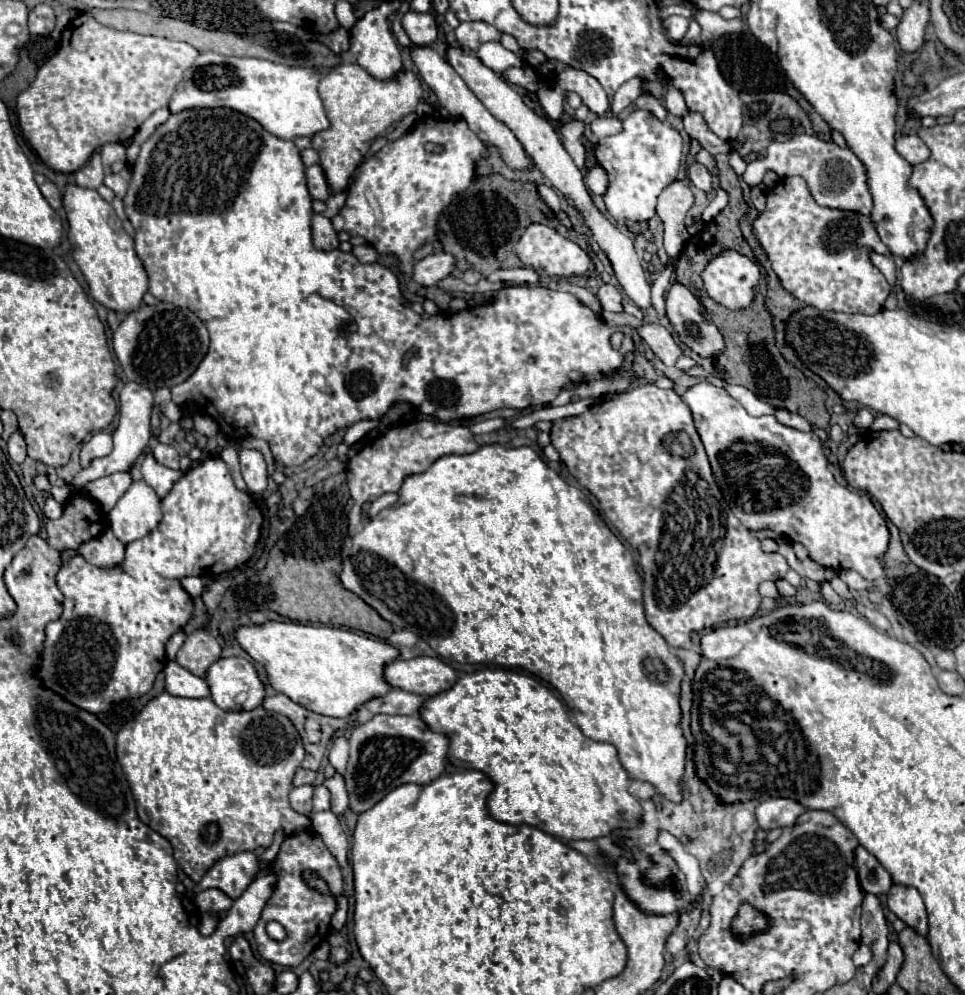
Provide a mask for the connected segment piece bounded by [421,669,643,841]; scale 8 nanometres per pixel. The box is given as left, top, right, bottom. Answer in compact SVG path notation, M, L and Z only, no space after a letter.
M483 669L463 675L449 691L429 697L421 707L421 719L437 733L449 737L449 761L459 769L477 769L487 773L495 789L487 799L493 819L511 825L531 825L561 841L599 839L615 829L643 825L643 807L629 793L631 777L617 757L611 743L585 737L571 721L565 705L551 689L531 675L509 669Z

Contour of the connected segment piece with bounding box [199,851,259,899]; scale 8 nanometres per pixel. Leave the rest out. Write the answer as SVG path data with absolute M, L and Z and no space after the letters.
M249 851L245 853L235 853L235 855L227 855L223 859L219 859L201 879L199 887L201 889L209 889L209 887L217 887L221 891L225 891L231 899L237 899L245 887L247 887L247 879L253 879L259 873L259 865L257 865L257 857Z

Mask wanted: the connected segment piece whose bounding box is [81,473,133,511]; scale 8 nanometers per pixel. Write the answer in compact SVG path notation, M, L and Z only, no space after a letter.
M113 473L95 481L89 481L81 493L87 493L87 497L91 497L103 511L111 511L117 503L119 497L123 497L123 493L127 491L127 487L131 485L131 475L129 473Z

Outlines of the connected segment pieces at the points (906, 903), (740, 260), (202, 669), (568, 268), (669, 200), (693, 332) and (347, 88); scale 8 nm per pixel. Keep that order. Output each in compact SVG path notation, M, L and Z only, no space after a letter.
M893 885L887 895L887 905L907 927L915 929L923 937L929 933L927 911L917 889Z
M725 249L705 265L701 279L703 279L705 291L709 293L709 297L713 301L717 301L719 305L723 305L731 311L737 311L737 309L747 309L753 303L753 299L757 295L757 285L759 285L761 273L753 259L745 257L743 253L739 253L735 249Z
M195 631L187 635L183 647L177 653L177 663L189 669L197 677L205 677L207 669L221 657L221 645L207 631Z
M531 223L516 245L515 253L525 267L541 269L547 275L555 277L571 277L571 275L585 275L591 267L591 257L573 241L561 237L555 229L543 223Z
M689 175L675 179L659 195L657 215L663 219L663 225L665 225L663 245L671 259L679 257L683 249L683 241L689 239L689 233L685 227L685 215L693 207L693 203L695 203L695 197L691 191Z
M679 281L669 287L665 295L667 317L673 329L679 335L679 341L685 343L691 351L701 357L715 357L723 349L723 337L717 327L709 321L701 301Z
M341 63L321 79L319 95L325 103L331 127L315 133L311 147L321 157L319 163L325 169L331 193L337 193L347 185L347 179L367 153L367 143L377 137L385 137L387 131L393 129L405 115L415 113L423 97L423 87L413 71L403 69L399 77L379 81L357 63Z

